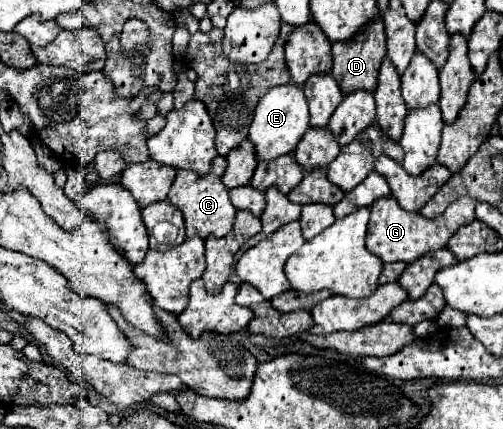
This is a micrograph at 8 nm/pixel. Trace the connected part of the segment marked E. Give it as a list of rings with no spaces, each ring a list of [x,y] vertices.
[[[287,84],[271,88],[255,108],[255,116],[249,128],[249,142],[255,146],[257,160],[275,160],[283,154],[293,154],[301,138],[309,128],[309,108],[301,86]]]

